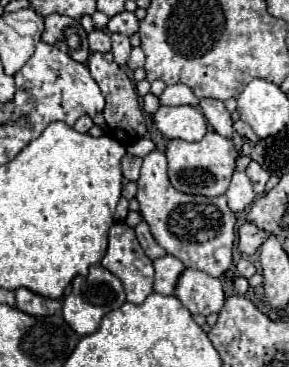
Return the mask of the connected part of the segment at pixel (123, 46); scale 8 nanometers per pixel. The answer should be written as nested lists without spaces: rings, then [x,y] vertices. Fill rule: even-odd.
[[[118,33],[112,35],[112,55],[120,67],[126,67],[128,57],[130,57],[130,49],[132,47],[130,47],[130,41],[126,35],[118,35]]]

